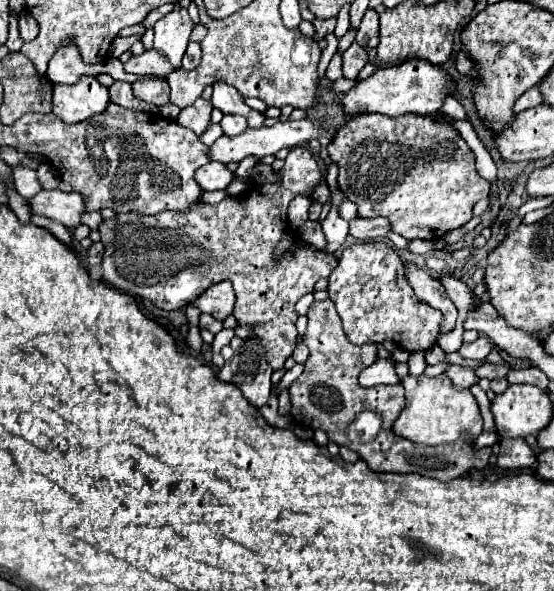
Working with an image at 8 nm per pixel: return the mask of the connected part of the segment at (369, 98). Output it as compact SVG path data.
M406 60L400 66L378 68L370 78L358 80L354 88L342 94L342 106L346 116L354 114L384 114L384 116L402 116L402 114L420 114L430 116L442 108L442 100L454 90L454 82L440 66L432 66L426 60Z

